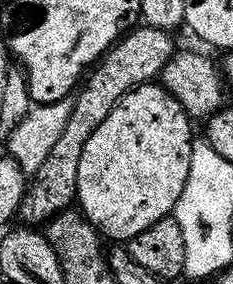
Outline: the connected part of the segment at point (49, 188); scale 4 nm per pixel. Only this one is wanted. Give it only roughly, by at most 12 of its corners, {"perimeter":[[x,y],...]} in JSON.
{"perimeter":[[125,31],[83,77],[66,130],[20,202],[25,225],[73,207],[90,134],[177,52],[173,33]]}

